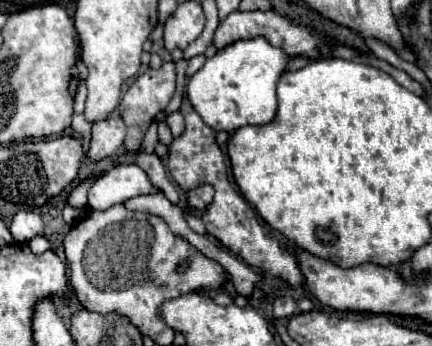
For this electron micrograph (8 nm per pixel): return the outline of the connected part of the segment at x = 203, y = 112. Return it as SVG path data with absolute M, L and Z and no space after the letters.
M262 36L252 40L238 40L236 44L226 46L214 58L208 58L206 64L190 78L186 86L186 98L200 118L214 132L232 134L246 124L268 124L276 110L276 84L284 74L284 66L292 58L282 50L270 46Z

